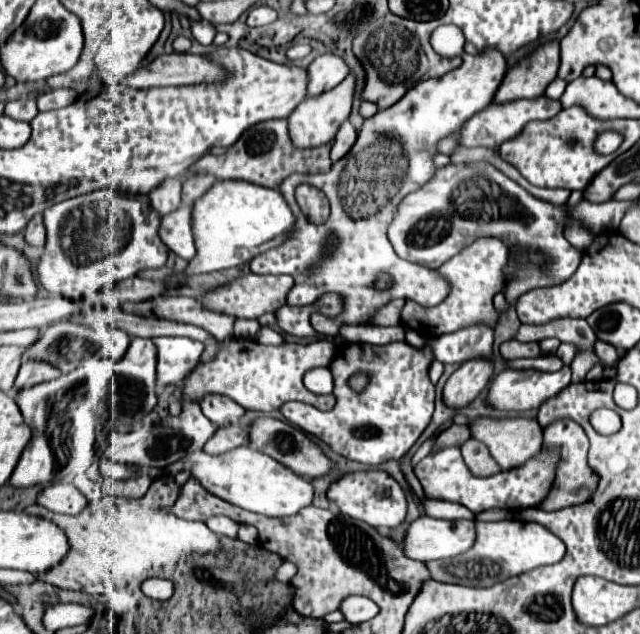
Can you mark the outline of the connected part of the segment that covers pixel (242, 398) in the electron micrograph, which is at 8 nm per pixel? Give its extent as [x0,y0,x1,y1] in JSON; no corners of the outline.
[183,339,335,413]

